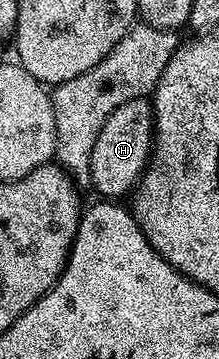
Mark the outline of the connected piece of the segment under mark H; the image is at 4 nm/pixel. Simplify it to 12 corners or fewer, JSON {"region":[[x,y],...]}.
{"region":[[117,107],[90,151],[91,188],[127,198],[152,156],[152,107]]}

